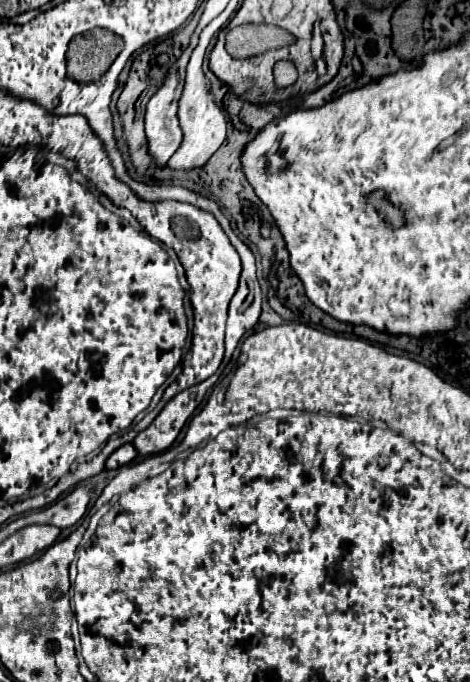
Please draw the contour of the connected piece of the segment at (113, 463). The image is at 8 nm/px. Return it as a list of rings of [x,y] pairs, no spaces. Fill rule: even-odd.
[[[124,444],[120,446],[118,450],[114,450],[114,454],[110,454],[110,458],[106,460],[106,468],[112,470],[112,468],[120,468],[120,466],[126,466],[130,464],[134,458],[136,458],[136,450],[132,444]]]

